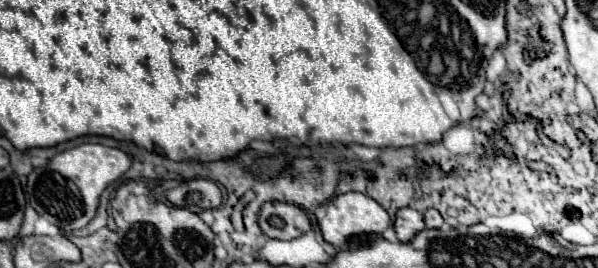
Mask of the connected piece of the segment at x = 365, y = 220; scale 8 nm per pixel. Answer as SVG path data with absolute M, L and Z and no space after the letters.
M346 192L346 194L340 194L340 196L336 196L334 200L328 202L326 216L318 224L320 224L324 240L328 244L332 244L334 248L342 250L342 248L346 248L350 236L382 234L384 228L392 224L392 220L390 220L388 212L376 200L372 200L372 198L368 198L366 194L360 194L360 192Z

